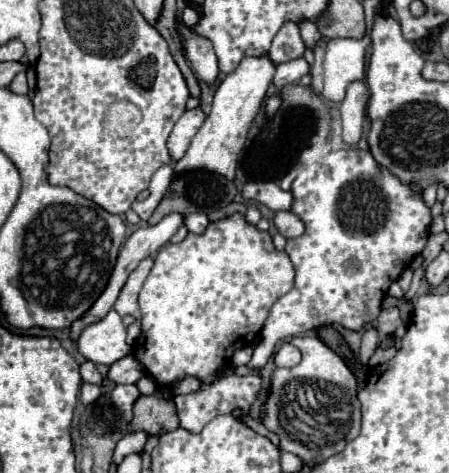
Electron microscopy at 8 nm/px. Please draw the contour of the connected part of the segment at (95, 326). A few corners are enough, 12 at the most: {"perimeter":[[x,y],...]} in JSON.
{"perimeter":[[110,309],[76,343],[88,361],[112,365],[132,351],[122,317]]}

